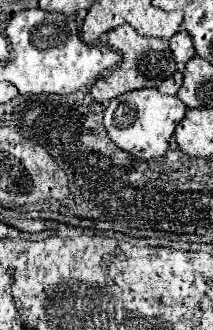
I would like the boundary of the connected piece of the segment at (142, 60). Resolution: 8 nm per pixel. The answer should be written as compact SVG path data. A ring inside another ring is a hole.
M120 25L108 33L108 43L114 51L118 51L122 55L122 61L108 77L102 77L92 85L92 97L98 103L106 103L112 97L118 97L126 91L134 91L134 89L142 89L142 87L158 87L158 83L162 83L176 71L176 61L172 59L172 51L170 51L166 39L142 37L134 27Z

